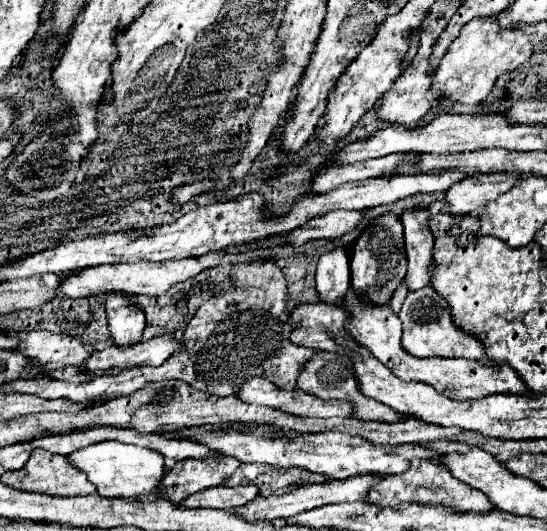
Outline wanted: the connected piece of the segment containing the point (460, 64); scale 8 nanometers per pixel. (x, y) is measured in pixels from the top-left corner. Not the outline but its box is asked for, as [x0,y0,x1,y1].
[433,16,531,104]

